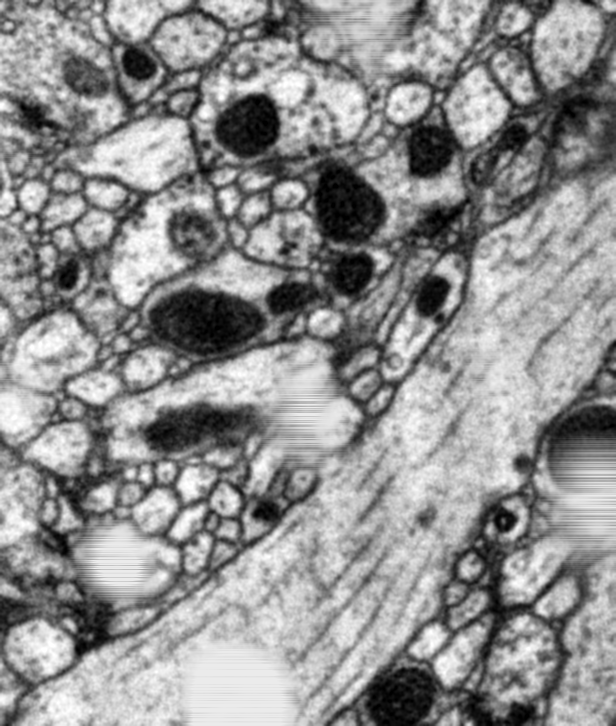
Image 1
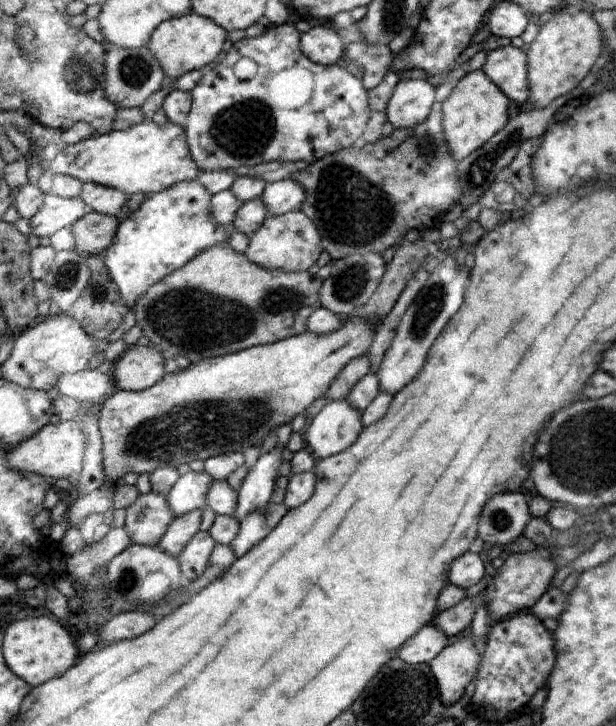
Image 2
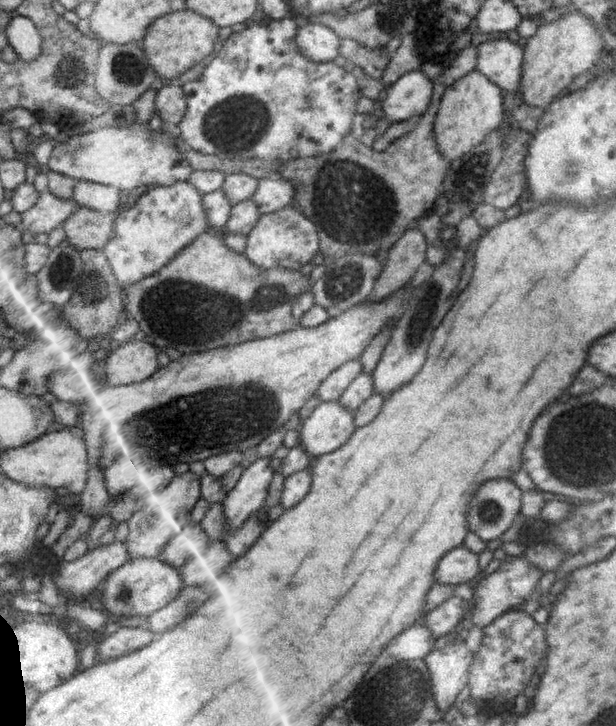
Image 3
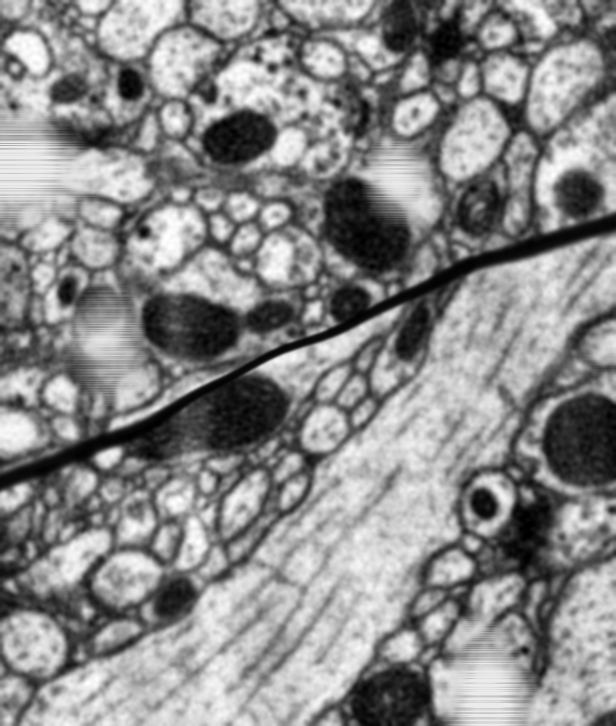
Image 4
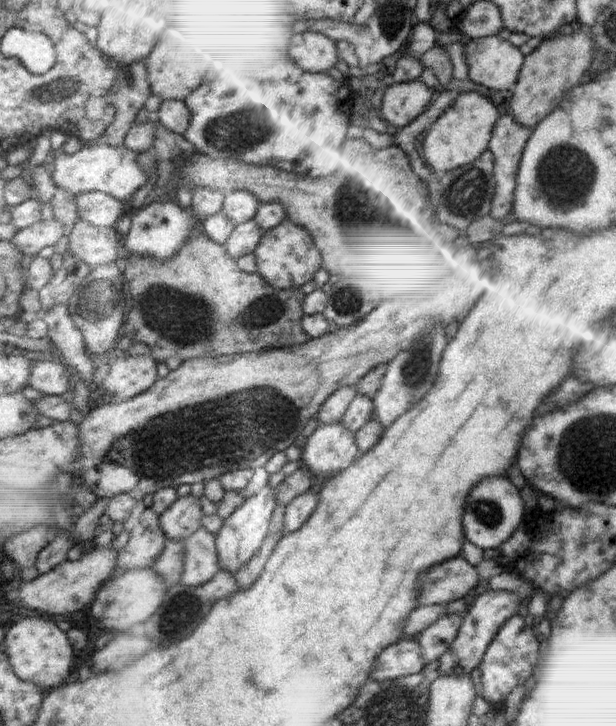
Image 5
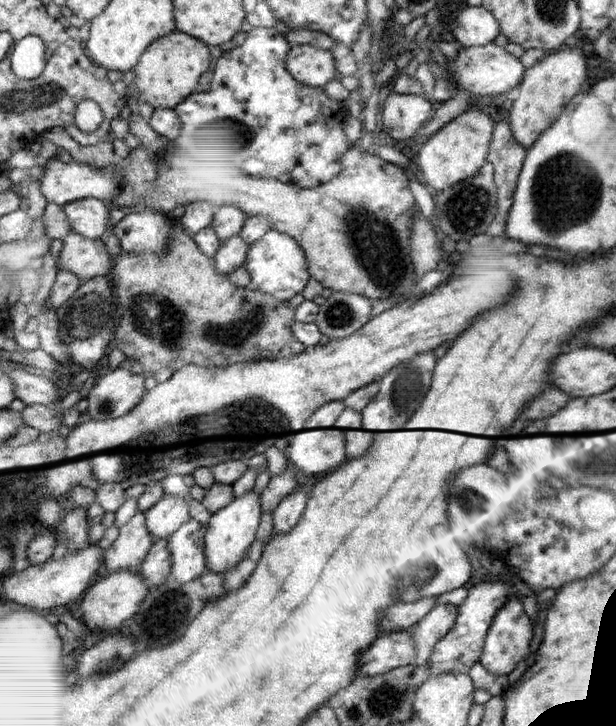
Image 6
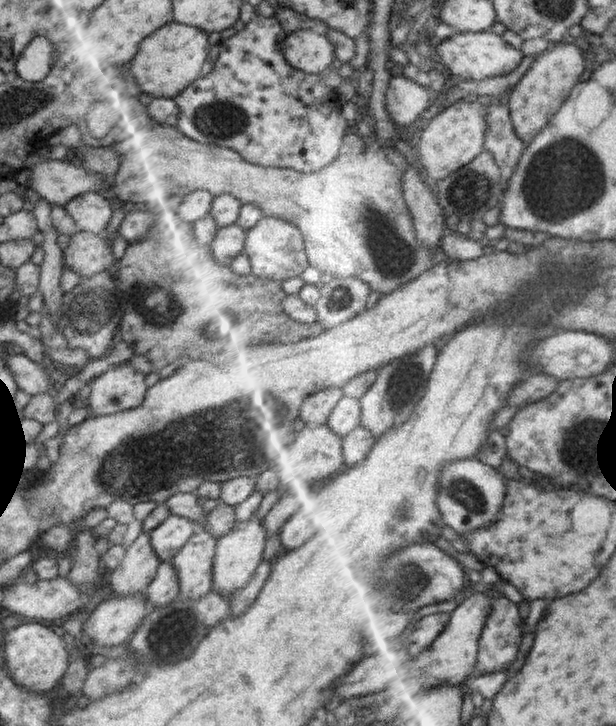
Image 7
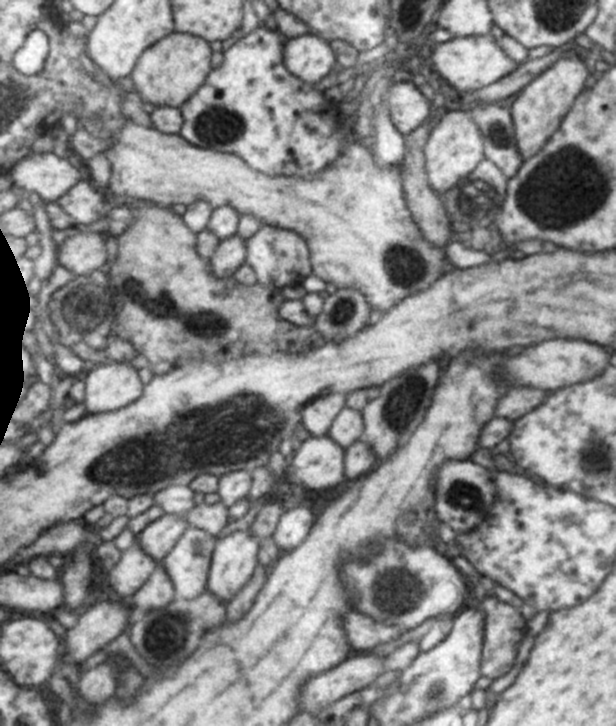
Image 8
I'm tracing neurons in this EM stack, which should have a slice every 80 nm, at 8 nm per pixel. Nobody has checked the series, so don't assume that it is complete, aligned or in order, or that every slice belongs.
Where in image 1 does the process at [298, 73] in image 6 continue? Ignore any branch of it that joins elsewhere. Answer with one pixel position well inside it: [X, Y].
[321, 43]

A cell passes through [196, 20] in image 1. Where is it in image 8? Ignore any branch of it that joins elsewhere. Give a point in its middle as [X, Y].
[168, 75]

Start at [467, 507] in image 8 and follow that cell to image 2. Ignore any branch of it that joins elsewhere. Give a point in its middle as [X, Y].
[505, 521]

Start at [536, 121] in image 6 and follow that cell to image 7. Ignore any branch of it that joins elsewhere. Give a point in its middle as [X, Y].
[534, 102]

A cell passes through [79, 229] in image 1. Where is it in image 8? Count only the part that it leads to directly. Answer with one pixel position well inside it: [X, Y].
[82, 253]

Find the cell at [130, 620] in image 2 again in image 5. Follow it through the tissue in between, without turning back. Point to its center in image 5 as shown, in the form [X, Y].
[117, 656]

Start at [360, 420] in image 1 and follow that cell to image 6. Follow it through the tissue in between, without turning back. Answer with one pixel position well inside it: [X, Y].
[318, 447]

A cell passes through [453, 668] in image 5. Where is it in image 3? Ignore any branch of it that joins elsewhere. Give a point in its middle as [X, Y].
[515, 582]

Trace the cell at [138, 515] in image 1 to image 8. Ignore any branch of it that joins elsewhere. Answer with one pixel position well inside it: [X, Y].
[133, 572]

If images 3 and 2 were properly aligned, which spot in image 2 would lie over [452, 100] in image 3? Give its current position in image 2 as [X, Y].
[455, 106]

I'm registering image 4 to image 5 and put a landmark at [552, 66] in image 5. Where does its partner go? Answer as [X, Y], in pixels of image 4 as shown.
[561, 80]

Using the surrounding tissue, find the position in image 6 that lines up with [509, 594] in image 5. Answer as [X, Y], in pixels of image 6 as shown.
[508, 579]

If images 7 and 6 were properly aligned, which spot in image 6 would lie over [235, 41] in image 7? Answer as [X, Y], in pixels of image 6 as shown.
[234, 56]

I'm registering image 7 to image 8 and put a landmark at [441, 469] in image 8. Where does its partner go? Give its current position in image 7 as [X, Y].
[438, 462]

